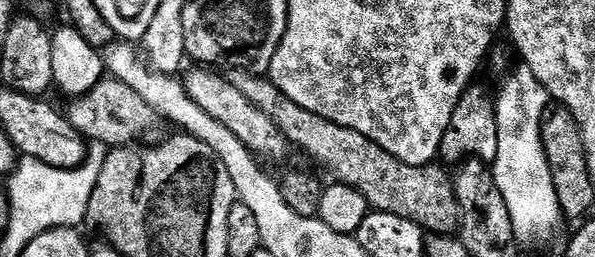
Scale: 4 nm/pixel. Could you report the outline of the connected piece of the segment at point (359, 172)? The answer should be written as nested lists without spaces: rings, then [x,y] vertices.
[[[251,72],[235,74],[238,75],[233,75],[234,86],[276,124],[287,143],[307,150],[331,174],[330,178],[335,183],[348,185],[362,193],[371,211],[403,217],[430,234],[453,235],[459,229],[460,215],[454,183],[451,175],[446,175],[438,164],[404,164],[404,160],[392,156],[380,148],[380,144],[368,140],[368,136],[316,116],[316,112],[308,112],[308,108],[300,108],[300,104],[296,104],[296,100],[288,100],[288,96],[284,96],[284,92],[280,92],[269,77]]]

